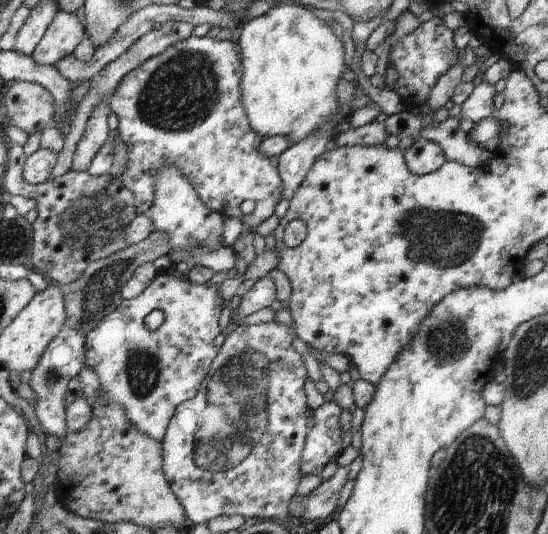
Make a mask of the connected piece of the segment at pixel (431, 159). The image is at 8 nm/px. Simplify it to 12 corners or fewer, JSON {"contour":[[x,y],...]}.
{"contour":[[417,139],[405,151],[409,169],[419,177],[447,163],[441,147]]}

